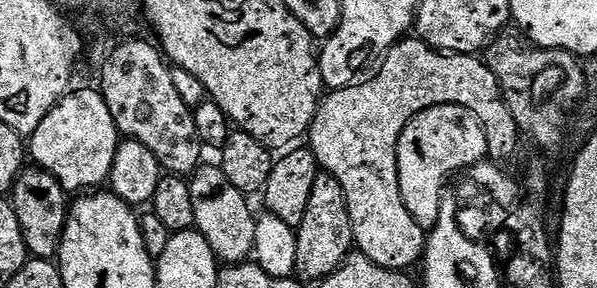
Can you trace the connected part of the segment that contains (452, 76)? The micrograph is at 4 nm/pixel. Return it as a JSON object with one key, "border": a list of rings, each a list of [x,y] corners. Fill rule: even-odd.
{"border":[[[405,38],[384,53],[378,64],[379,68],[380,73],[373,80],[365,79],[348,88],[329,91],[321,99],[320,107],[316,109],[316,116],[312,120],[310,147],[316,156],[317,165],[341,183],[342,194],[349,208],[355,247],[363,256],[370,258],[370,262],[395,272],[403,272],[411,269],[411,264],[421,263],[426,243],[426,232],[411,217],[399,193],[396,151],[399,136],[410,120],[420,111],[439,104],[464,107],[481,124],[488,143],[488,156],[496,162],[515,154],[518,129],[514,114],[510,114],[504,96],[500,93],[500,83],[479,55],[442,52],[419,38]]]}

